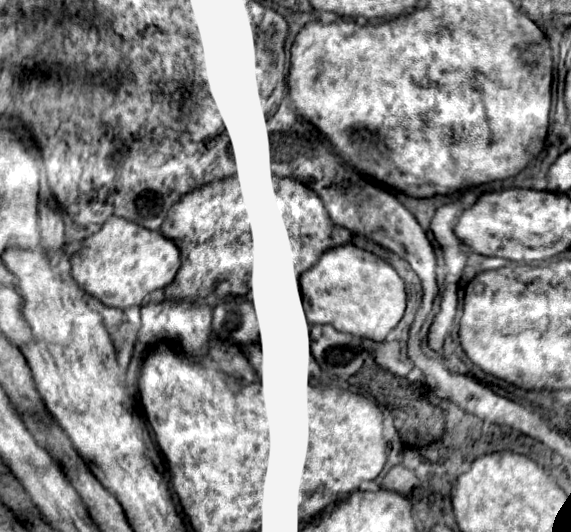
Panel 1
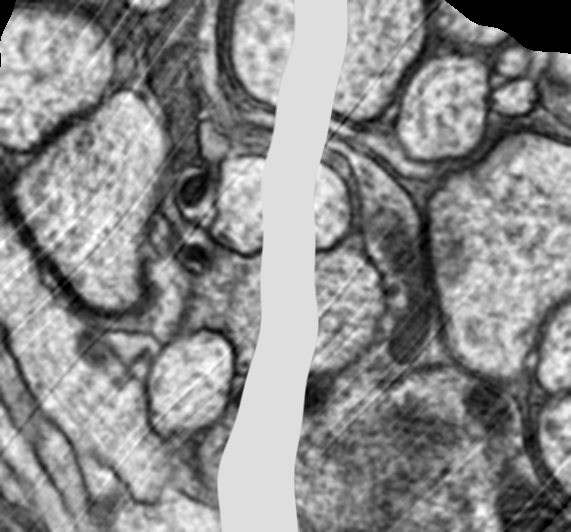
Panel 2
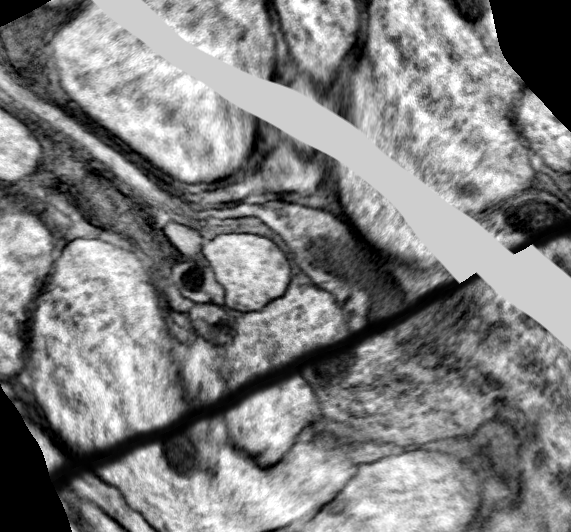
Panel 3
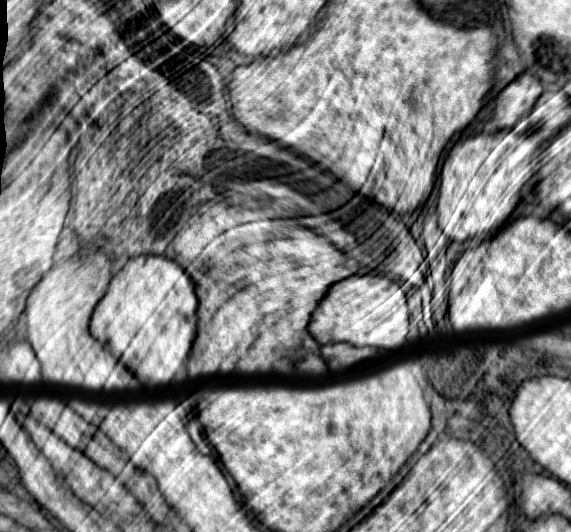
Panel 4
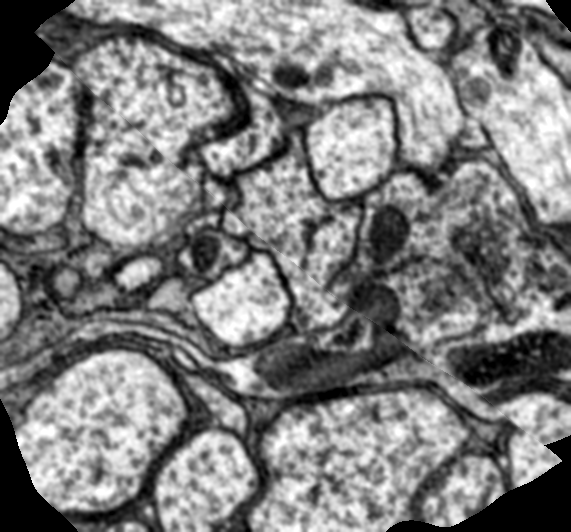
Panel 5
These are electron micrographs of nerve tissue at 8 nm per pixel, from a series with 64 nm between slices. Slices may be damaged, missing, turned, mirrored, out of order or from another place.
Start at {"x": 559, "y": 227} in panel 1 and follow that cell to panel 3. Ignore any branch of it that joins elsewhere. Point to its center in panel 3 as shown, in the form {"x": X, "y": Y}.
{"x": 315, "y": 5}

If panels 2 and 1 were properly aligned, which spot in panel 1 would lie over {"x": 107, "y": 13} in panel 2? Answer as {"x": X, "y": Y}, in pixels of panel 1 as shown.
{"x": 435, "y": 525}

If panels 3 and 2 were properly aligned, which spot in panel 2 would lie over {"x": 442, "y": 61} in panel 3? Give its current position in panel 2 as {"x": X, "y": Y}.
{"x": 553, "y": 216}

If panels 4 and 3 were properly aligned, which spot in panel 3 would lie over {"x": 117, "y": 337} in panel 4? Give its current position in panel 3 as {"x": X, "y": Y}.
{"x": 254, "y": 443}

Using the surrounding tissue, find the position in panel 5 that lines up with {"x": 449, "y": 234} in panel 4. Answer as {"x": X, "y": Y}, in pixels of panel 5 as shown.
{"x": 214, "y": 429}

